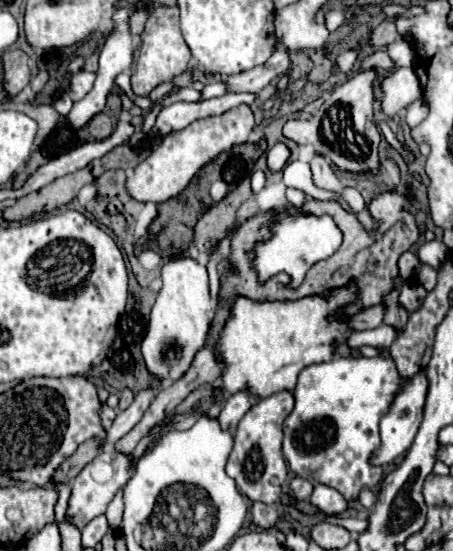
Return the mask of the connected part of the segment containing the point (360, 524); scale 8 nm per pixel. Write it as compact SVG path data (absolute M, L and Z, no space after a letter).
M330 517L328 521L346 527L352 533L364 533L368 529L368 521L366 519L340 519L340 517Z

